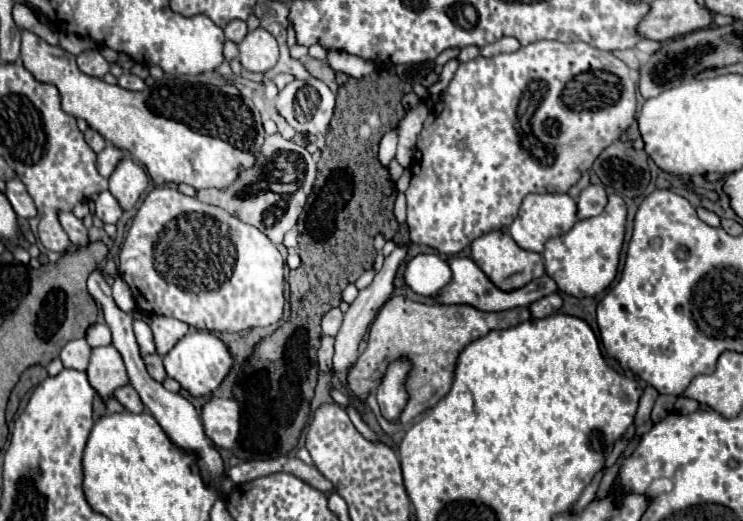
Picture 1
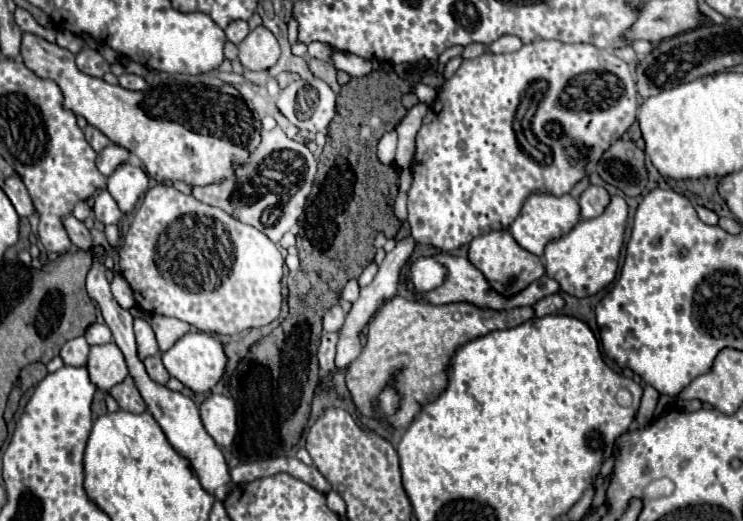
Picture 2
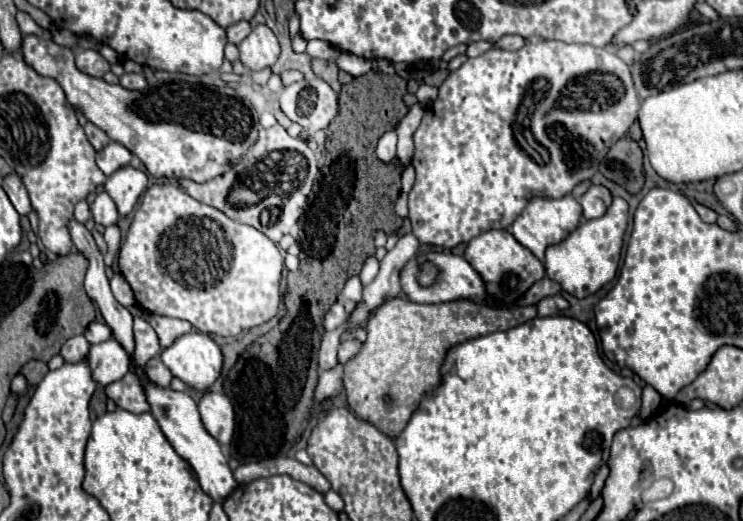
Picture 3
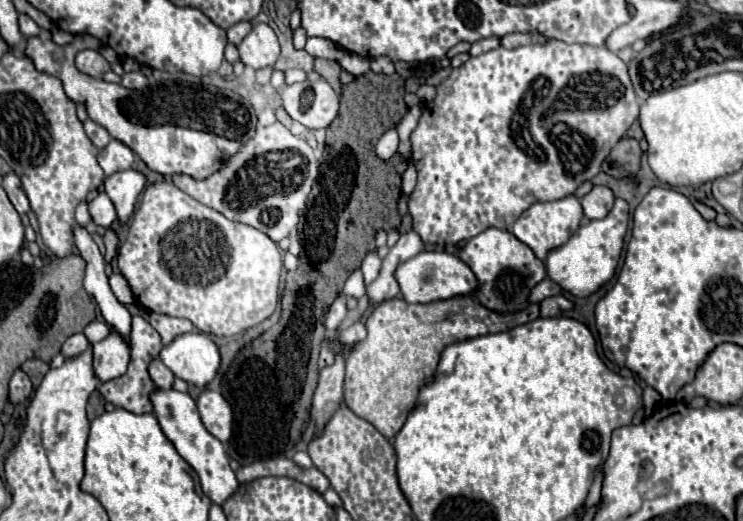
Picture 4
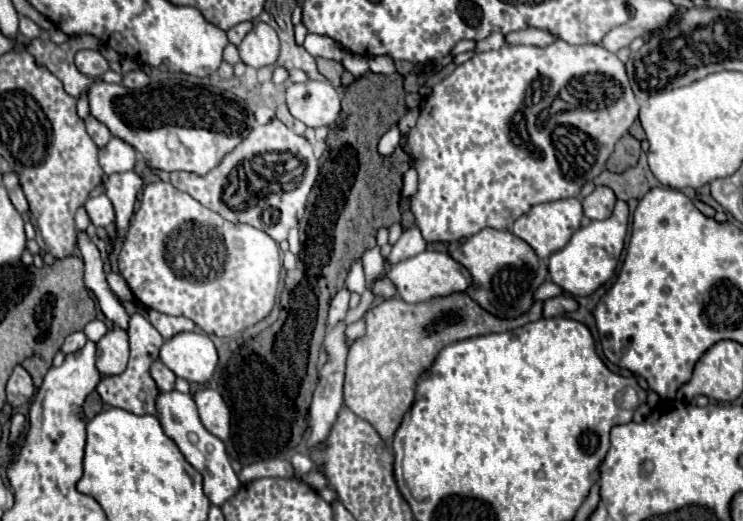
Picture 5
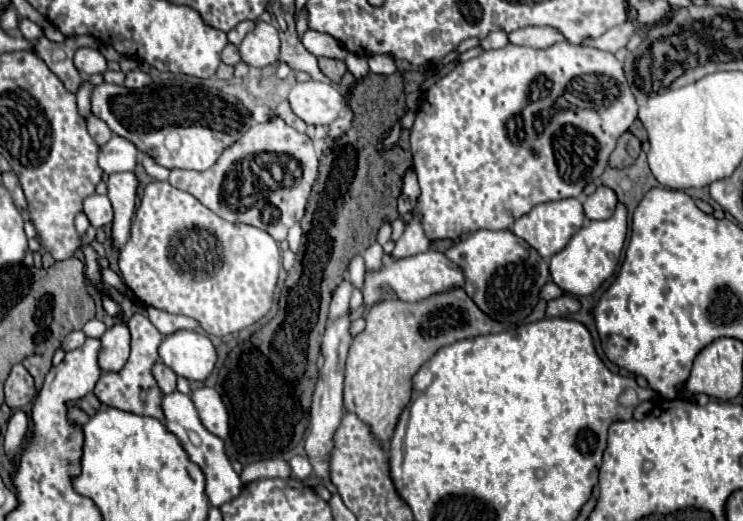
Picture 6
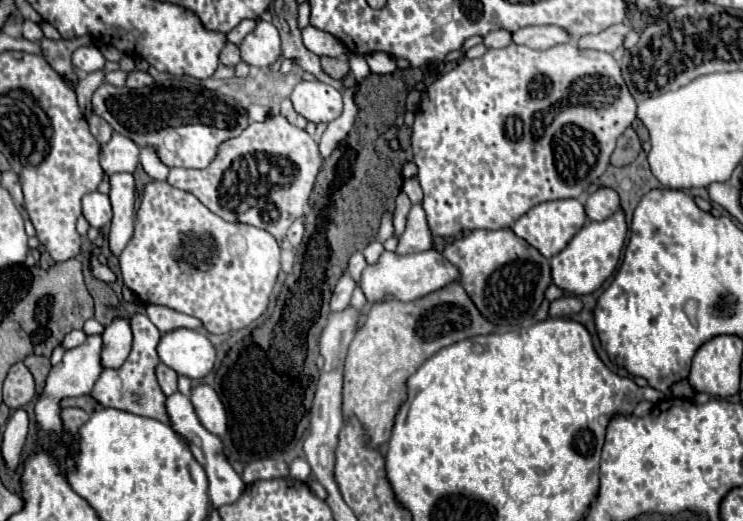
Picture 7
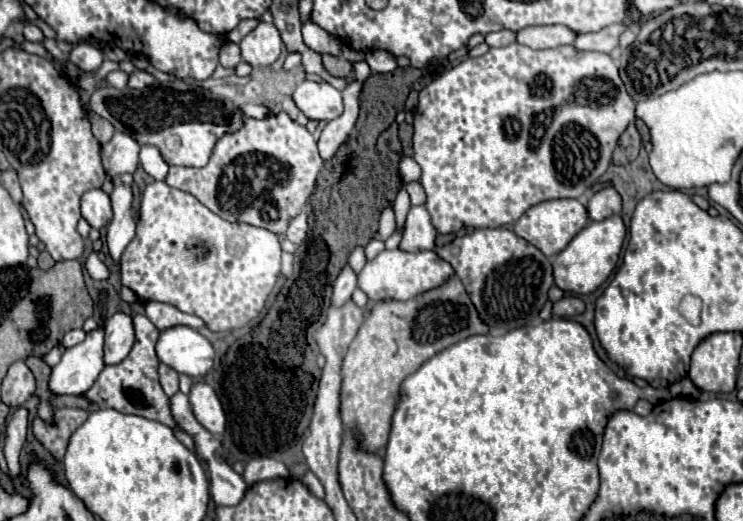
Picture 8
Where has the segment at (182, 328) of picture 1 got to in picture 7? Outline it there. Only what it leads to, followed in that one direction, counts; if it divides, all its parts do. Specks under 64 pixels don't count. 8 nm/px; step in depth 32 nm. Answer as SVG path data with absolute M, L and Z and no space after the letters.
M148 304L146 316L152 320L152 324L162 334L164 332L170 332L170 330L176 330L176 328L200 328L202 326L202 322L198 318L188 316L188 314L182 314L182 312L176 312L172 308L158 306L158 304Z

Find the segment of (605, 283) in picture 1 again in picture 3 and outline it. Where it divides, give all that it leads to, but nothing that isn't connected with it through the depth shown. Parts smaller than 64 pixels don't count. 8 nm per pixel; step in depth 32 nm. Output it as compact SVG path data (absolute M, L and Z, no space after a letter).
M614 198L612 206L602 218L582 222L564 242L546 250L546 274L556 280L562 290L576 298L586 298L608 284L618 270L620 252L624 244L624 232L628 226L628 204L622 198Z

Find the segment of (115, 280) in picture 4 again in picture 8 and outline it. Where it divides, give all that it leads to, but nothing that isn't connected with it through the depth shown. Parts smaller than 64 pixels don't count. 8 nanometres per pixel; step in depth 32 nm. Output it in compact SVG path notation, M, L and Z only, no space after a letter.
M92 252L86 260L85 267L89 275L95 280L107 280L110 276L110 271L102 262L96 252Z

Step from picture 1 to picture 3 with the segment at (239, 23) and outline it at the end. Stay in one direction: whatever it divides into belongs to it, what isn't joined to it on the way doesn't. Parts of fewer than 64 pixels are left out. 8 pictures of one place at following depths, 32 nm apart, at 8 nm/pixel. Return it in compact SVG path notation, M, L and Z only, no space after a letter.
M242 20L242 22L236 22L236 24L232 24L228 30L226 30L226 36L228 42L232 44L240 44L248 34L250 34L250 24L248 21Z

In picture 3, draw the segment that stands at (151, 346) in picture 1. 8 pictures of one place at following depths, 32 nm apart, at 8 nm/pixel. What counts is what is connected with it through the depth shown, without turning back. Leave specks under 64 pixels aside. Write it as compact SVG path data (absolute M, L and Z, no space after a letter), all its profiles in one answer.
M134 318L134 364L142 370L146 368L146 362L152 356L158 356L162 352L158 336L154 328L144 318Z

